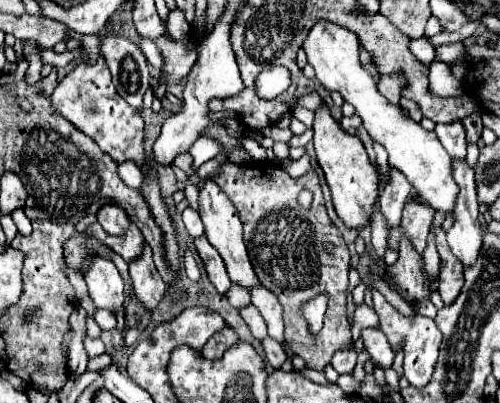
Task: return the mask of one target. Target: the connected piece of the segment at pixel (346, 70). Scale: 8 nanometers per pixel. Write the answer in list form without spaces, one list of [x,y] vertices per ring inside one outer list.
[[[318,21],[304,41],[304,51],[308,55],[308,63],[316,71],[316,79],[328,91],[338,91],[346,103],[354,105],[356,115],[362,119],[362,125],[372,141],[384,145],[388,151],[388,163],[410,181],[410,185],[426,203],[438,211],[450,213],[458,195],[458,185],[452,181],[450,155],[438,141],[436,133],[426,131],[420,123],[404,115],[402,107],[390,105],[390,101],[386,101],[386,97],[378,91],[376,81],[358,59],[358,37],[344,27],[328,21]]]

